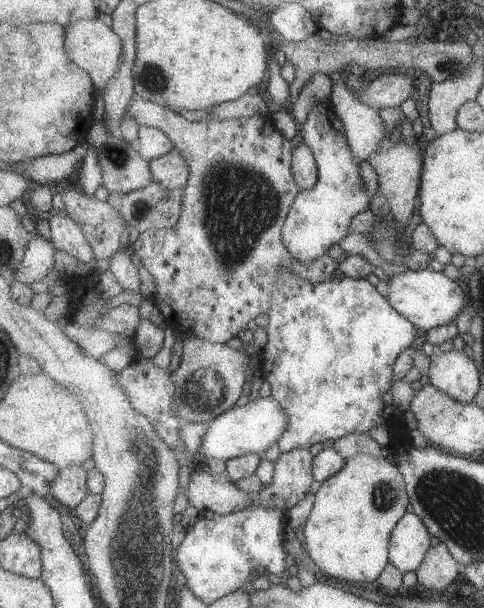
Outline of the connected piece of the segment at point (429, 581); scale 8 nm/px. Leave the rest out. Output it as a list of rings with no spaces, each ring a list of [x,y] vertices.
[[[439,542],[428,551],[424,562],[416,570],[417,582],[426,588],[442,592],[460,573],[464,573],[464,568],[465,566],[450,554],[448,546]]]

